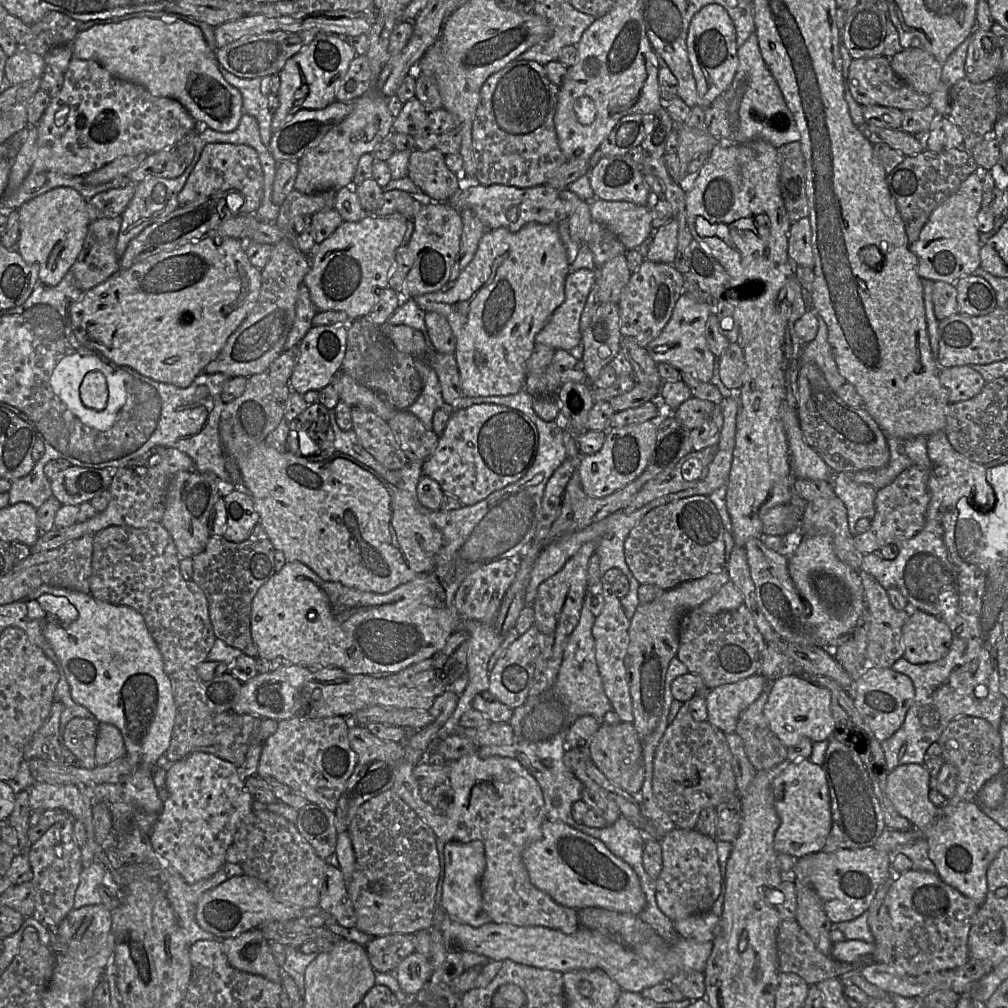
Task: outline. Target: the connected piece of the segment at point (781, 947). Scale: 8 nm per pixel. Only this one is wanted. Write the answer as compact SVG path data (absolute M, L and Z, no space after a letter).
M796 919L782 920L780 923L778 930L778 958L780 972L795 973L809 986L816 985L826 979L840 978L845 973L860 971L860 968L862 968L859 964L837 961L832 956L824 955Z

